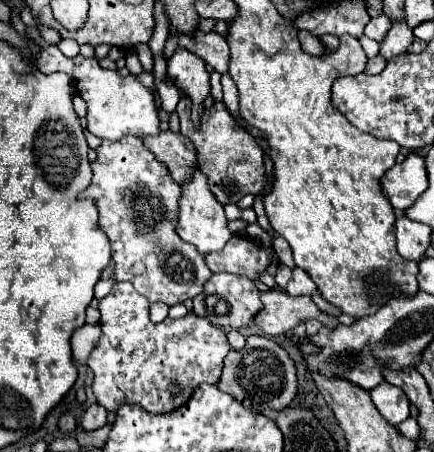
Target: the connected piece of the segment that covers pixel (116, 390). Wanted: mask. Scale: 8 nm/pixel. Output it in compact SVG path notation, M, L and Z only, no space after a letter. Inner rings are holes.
M130 282L114 284L112 292L100 302L100 314L102 314L100 318L102 336L98 348L88 358L88 366L94 370L94 384L92 384L94 396L108 412L116 412L124 404L138 404L152 414L166 414L186 404L198 384L220 382L224 358L230 352L230 344L226 340L226 332L206 322L206 318L186 314L184 318L178 320L166 318L160 324L152 324L148 318L146 298L142 298L130 286Z

